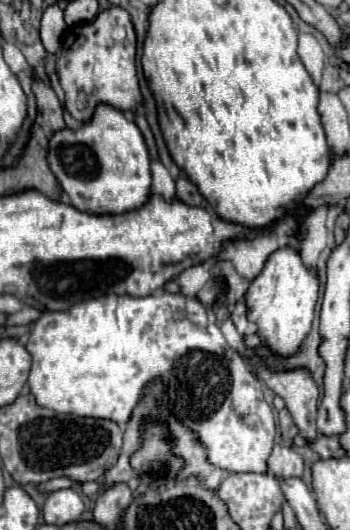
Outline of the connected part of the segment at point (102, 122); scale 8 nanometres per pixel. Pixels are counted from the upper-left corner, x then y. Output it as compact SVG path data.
M100 103L94 109L94 115L88 123L82 123L82 127L76 129L62 129L56 131L50 137L48 143L48 165L52 173L56 175L58 183L66 191L70 203L78 207L80 211L90 211L90 213L126 213L142 207L150 195L150 155L144 143L144 137L140 129L136 127L134 121L128 121L122 111L116 107L110 107L106 103Z

